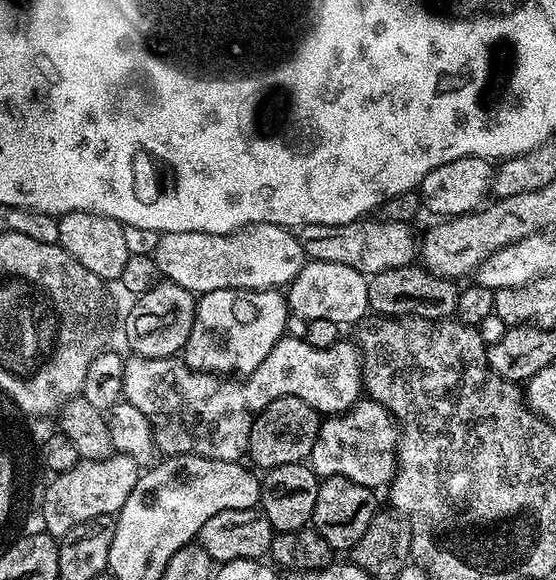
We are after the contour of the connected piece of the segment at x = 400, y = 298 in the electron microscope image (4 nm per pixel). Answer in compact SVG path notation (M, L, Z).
M417 264L384 270L368 279L369 310L391 318L447 318L454 313L459 293L456 281L440 278Z

